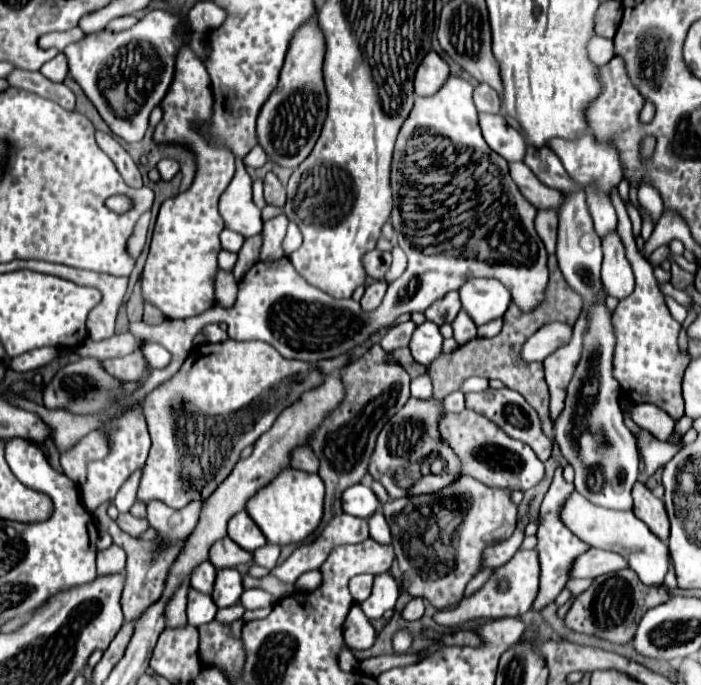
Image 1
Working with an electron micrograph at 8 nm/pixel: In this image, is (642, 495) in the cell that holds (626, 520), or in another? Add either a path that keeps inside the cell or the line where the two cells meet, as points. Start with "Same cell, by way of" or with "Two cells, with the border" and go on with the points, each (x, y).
Two cells, with the border (633, 510), (634, 515), (640, 521), (643, 521), (660, 541), (667, 543)

